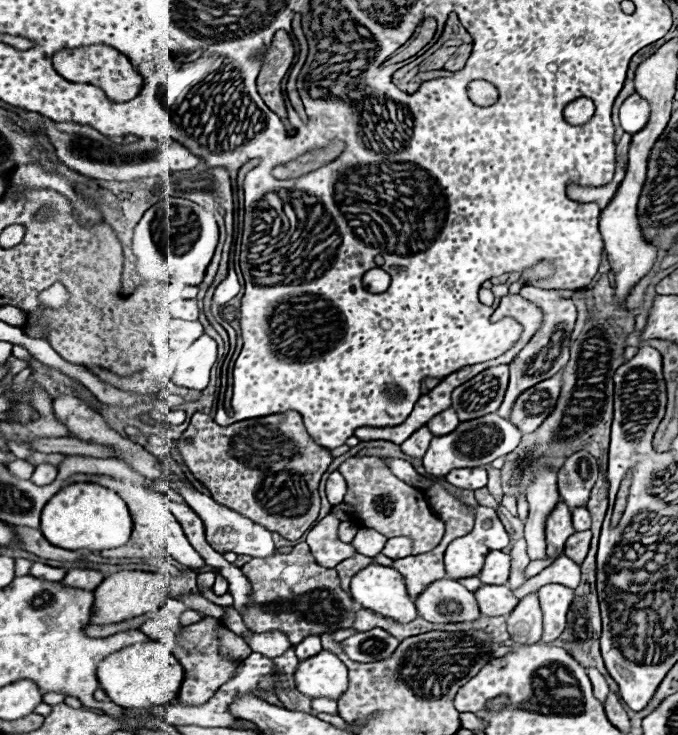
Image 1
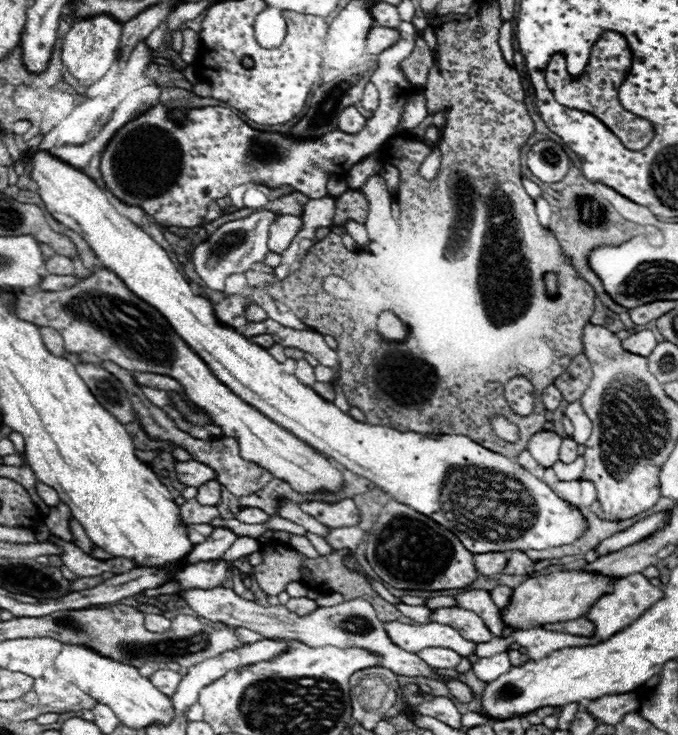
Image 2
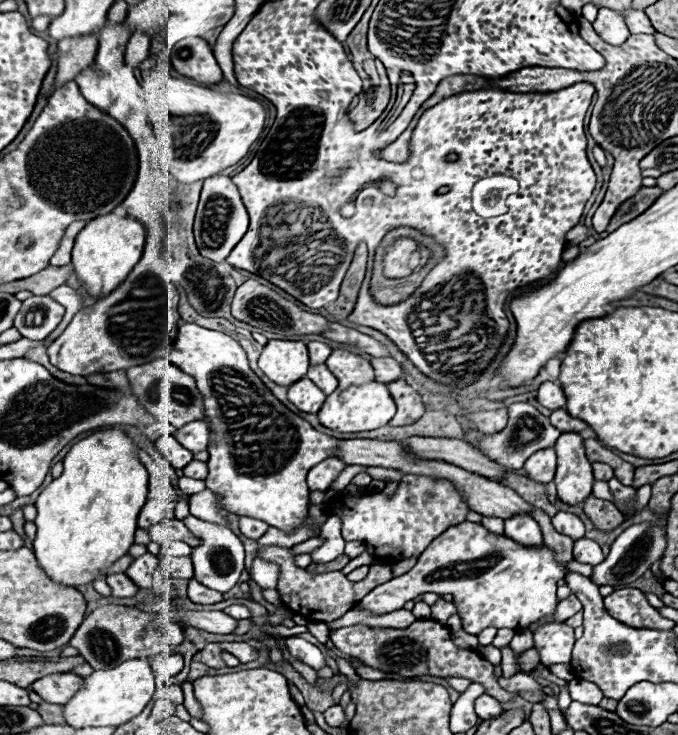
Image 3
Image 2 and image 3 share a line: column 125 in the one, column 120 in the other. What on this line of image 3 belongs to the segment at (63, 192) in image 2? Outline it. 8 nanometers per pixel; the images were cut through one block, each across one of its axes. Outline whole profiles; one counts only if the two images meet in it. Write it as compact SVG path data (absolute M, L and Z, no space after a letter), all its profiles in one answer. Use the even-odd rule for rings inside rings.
M110 212L102 214L100 218L88 220L86 226L78 232L72 250L72 264L84 290L94 298L102 298L110 294L116 286L120 286L124 278L130 274L130 270L136 266L136 262L140 260L144 250L144 240L146 240L144 226L130 216L122 218Z

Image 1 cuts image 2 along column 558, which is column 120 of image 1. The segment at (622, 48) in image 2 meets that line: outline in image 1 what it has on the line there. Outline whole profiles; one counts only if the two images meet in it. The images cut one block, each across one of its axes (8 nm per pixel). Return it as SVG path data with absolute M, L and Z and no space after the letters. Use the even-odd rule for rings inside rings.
M92 44L92 46L84 46L84 48L72 48L72 50L60 50L56 54L56 62L58 62L58 72L64 74L66 80L72 82L90 82L90 84L98 84L104 88L106 96L112 102L128 102L132 100L140 88L142 88L142 76L132 68L132 64L114 48L104 46L104 44Z

